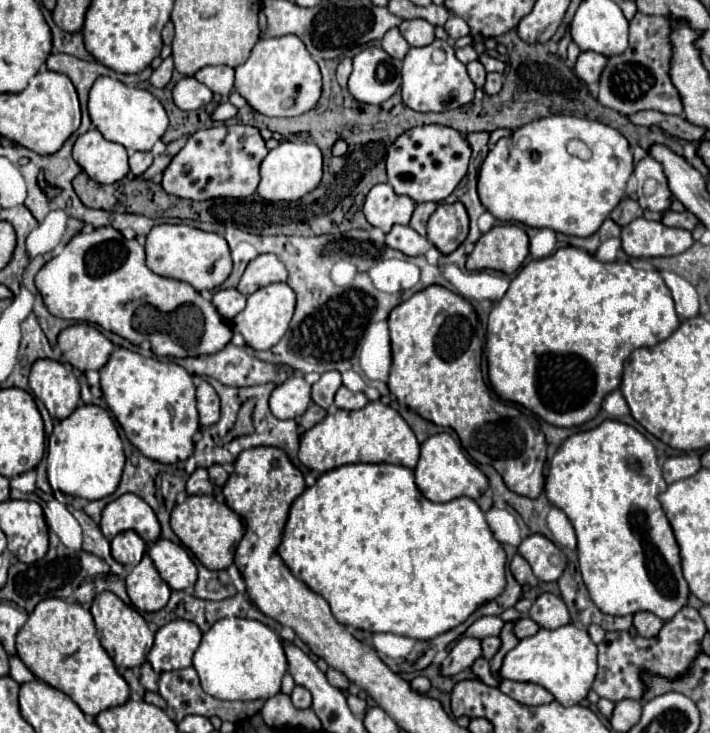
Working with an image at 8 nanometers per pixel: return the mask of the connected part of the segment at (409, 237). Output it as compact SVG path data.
M406 225L392 227L392 231L386 235L386 245L402 251L408 257L424 255L432 247L432 243L426 237L418 235L416 231L412 231L412 227L406 227Z

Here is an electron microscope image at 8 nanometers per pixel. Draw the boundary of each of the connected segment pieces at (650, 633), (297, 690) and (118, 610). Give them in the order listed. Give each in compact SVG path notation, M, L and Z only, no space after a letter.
M636 613L634 615L634 629L640 637L656 637L662 629L664 621L654 613Z
M296 685L296 687L294 687L290 699L292 699L292 703L294 703L296 709L308 709L310 703L312 703L312 695L310 695L310 691L308 691L306 687L302 687L302 685Z
M104 591L100 593L92 602L90 609L94 621L96 621L96 629L98 629L98 637L102 641L102 647L106 649L106 653L112 657L116 667L140 667L154 643L154 633L148 629L148 623L144 621L144 617L128 607L120 597L116 597L112 591Z

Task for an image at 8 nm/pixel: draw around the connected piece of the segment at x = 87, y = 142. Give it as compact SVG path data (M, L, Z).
M90 129L76 139L72 157L98 183L116 183L128 173L126 149L104 139L98 129Z

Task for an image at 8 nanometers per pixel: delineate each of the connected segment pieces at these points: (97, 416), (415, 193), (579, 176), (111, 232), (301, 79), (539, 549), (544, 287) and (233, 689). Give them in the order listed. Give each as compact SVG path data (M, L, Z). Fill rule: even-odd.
M80 405L70 417L56 421L47 440L47 478L55 491L88 501L112 495L124 469L124 451L118 429L106 409L98 405Z
M422 125L398 135L396 141L388 147L386 175L396 195L406 195L416 203L438 203L446 199L464 179L470 159L472 149L460 131L446 125Z
M550 115L548 119L538 119L516 129L490 149L478 171L478 195L482 205L500 221L516 221L528 227L548 227L556 233L588 237L598 231L602 221L620 203L632 169L632 149L616 129L580 117ZM534 153L538 153L536 159L532 157Z
M98 227L92 233L74 235L64 251L52 257L36 275L36 287L44 299L44 305L52 315L70 321L96 323L106 331L112 331L134 345L150 341L152 351L158 357L196 357L196 355L214 355L222 351L234 331L230 323L216 311L216 307L204 299L192 285L176 279L166 279L152 273L144 263L144 247L132 239L124 239L114 227Z
M296 35L260 39L248 61L236 67L236 91L266 117L296 117L316 107L322 77L318 63Z
M538 533L522 539L518 553L530 563L534 575L540 581L556 581L566 567L566 555L562 553L562 549L558 549L550 539Z
M620 239L620 249L618 249L618 253L616 253L616 261L608 261L608 263L602 263L602 261L598 261L594 255L588 255L586 251L582 251L582 249L578 249L578 247L566 245L560 247L554 255L550 255L550 257L544 257L544 259L534 259L534 261L530 261L512 281L510 281L510 289L506 291L506 295L494 305L494 309L490 311L488 316L488 325L487 325L487 333L486 333L486 343L484 347L484 354L487 358L488 363L488 379L490 379L490 385L494 387L494 391L502 397L502 399L506 399L506 401L514 401L514 403L520 403L520 405L524 405L526 409L530 409L532 413L536 413L538 417L542 417L544 421L548 421L550 425L556 425L556 427L576 427L576 425L582 425L582 423L586 423L586 421L590 421L590 419L594 419L594 415L600 411L600 405L602 405L602 399L608 395L608 393L612 393L614 389L618 389L620 387L620 381L622 381L622 365L624 365L624 359L634 351L634 349L638 349L638 347L652 347L652 345L656 345L656 343L660 343L660 341L664 341L666 337L670 337L674 331L676 331L676 327L680 325L680 321L678 321L678 315L676 315L676 311L674 311L674 301L672 301L672 295L670 293L670 289L666 287L666 283L664 283L664 279L662 279L662 275L660 272L660 268L665 269L664 259L667 261L667 257L659 257L659 258L649 258L646 259L646 264L642 260L633 260L630 261L630 258L623 252L621 249L621 239Z
M220 619L204 635L194 653L194 669L198 671L202 689L226 701L270 699L280 693L280 683L288 671L282 639L268 625L254 619Z

